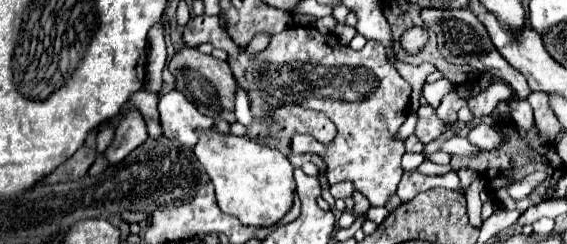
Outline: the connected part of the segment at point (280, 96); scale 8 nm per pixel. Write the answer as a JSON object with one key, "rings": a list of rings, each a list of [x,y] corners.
{"rings":[[[197,16],[193,22],[187,24],[187,32],[183,36],[187,46],[199,46],[201,42],[213,44],[213,48],[221,48],[227,52],[227,62],[233,70],[233,76],[237,78],[237,84],[247,92],[251,114],[257,120],[269,120],[273,116],[273,110],[281,104],[299,104],[309,110],[317,110],[327,114],[327,118],[333,120],[337,126],[337,136],[329,144],[317,142],[313,136],[293,136],[291,150],[297,154],[317,154],[325,160],[327,168],[327,180],[329,184],[339,184],[343,180],[351,180],[355,188],[367,196],[371,206],[385,206],[389,196],[395,194],[397,184],[401,180],[403,168],[401,168],[401,156],[405,154],[405,144],[395,140],[393,134],[401,128],[401,124],[407,118],[409,110],[409,94],[411,86],[401,74],[387,62],[385,50],[379,42],[369,40],[363,50],[353,50],[349,46],[341,46],[335,34],[321,34],[315,26],[301,28],[291,26],[279,34],[273,36],[271,44],[253,56],[245,52],[245,48],[239,48],[229,34],[221,28],[217,16]]]}

